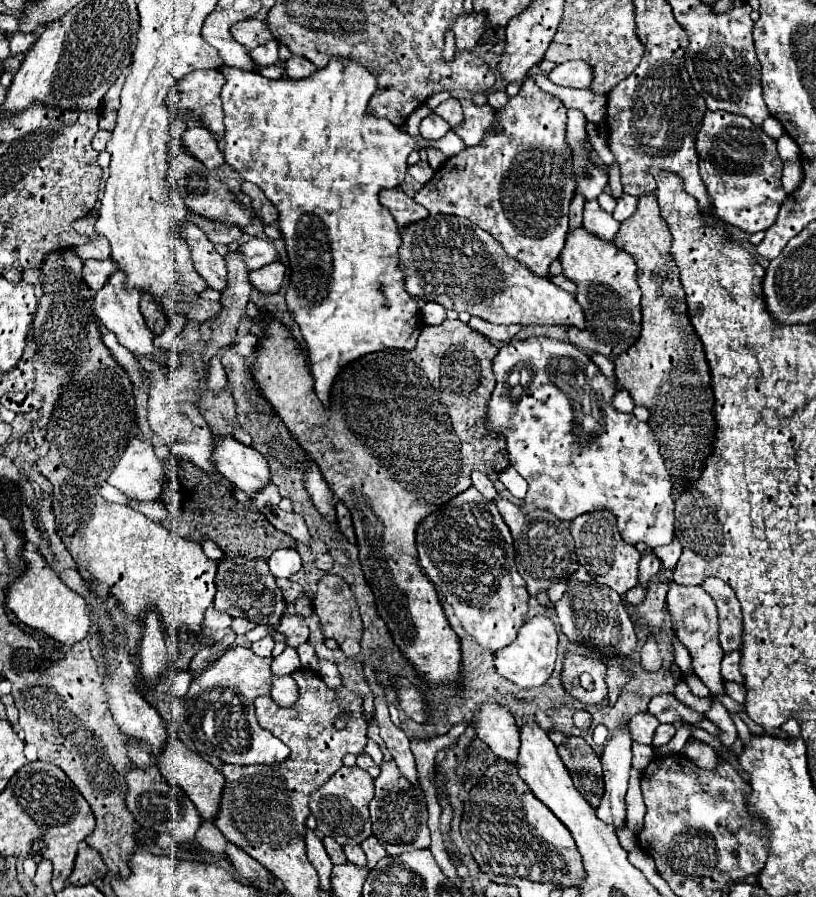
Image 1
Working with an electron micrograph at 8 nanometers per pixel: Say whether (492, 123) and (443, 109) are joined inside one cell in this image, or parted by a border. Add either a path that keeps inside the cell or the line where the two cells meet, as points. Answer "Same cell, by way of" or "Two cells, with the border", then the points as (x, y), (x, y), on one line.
Two cells, with the border (454, 129), (456, 128), (456, 126), (459, 126), (464, 119), (464, 113), (460, 98)

